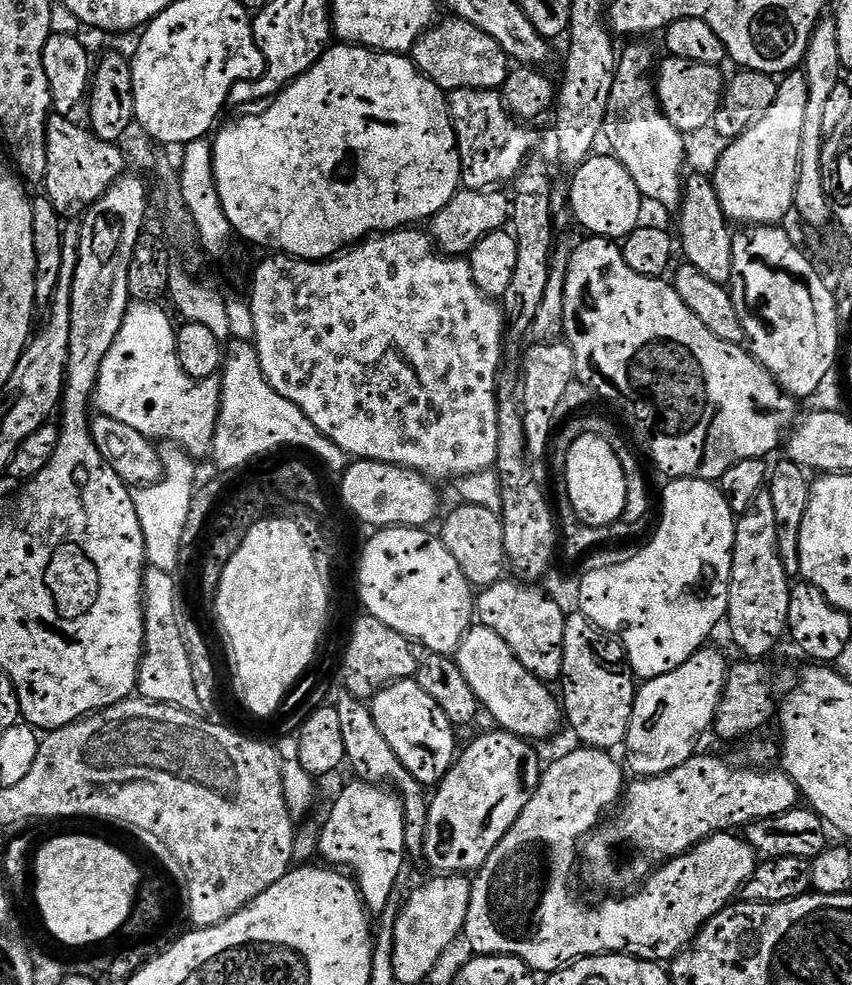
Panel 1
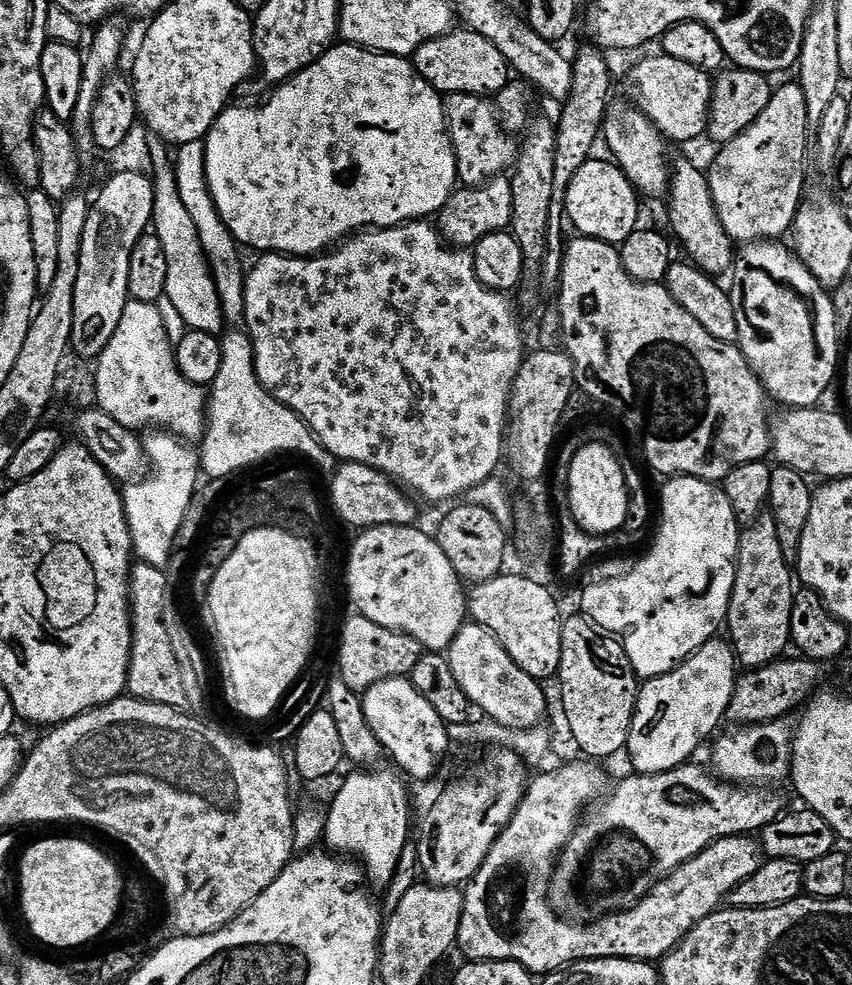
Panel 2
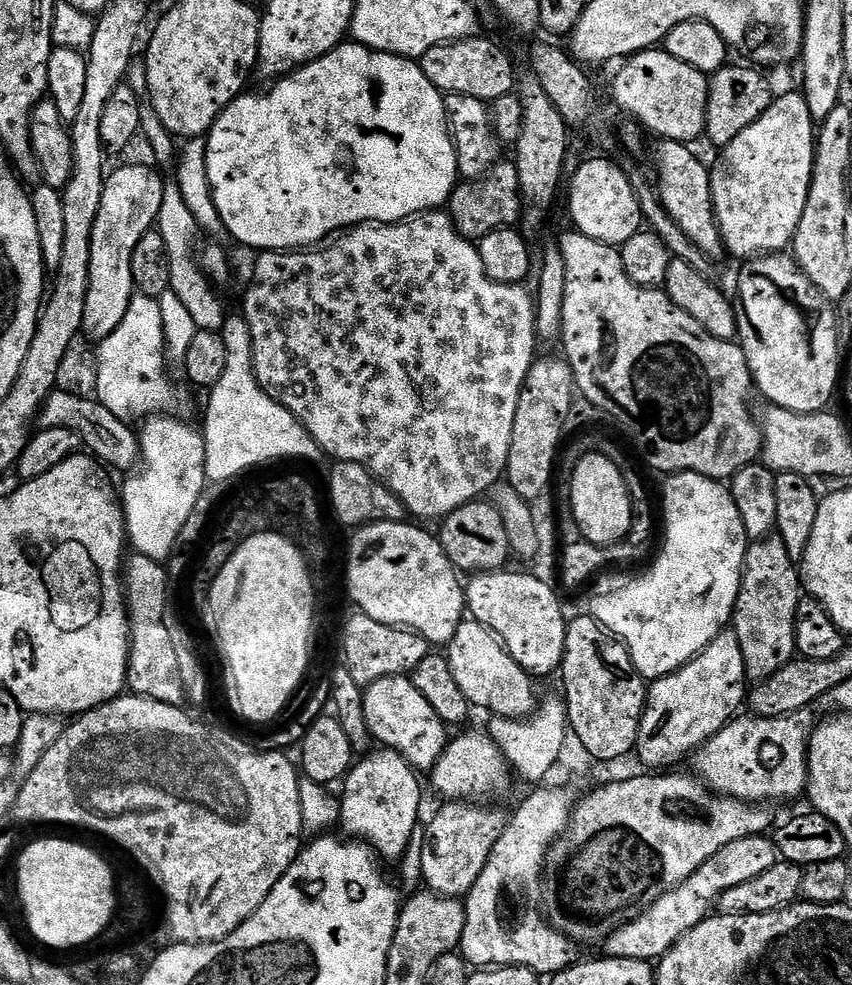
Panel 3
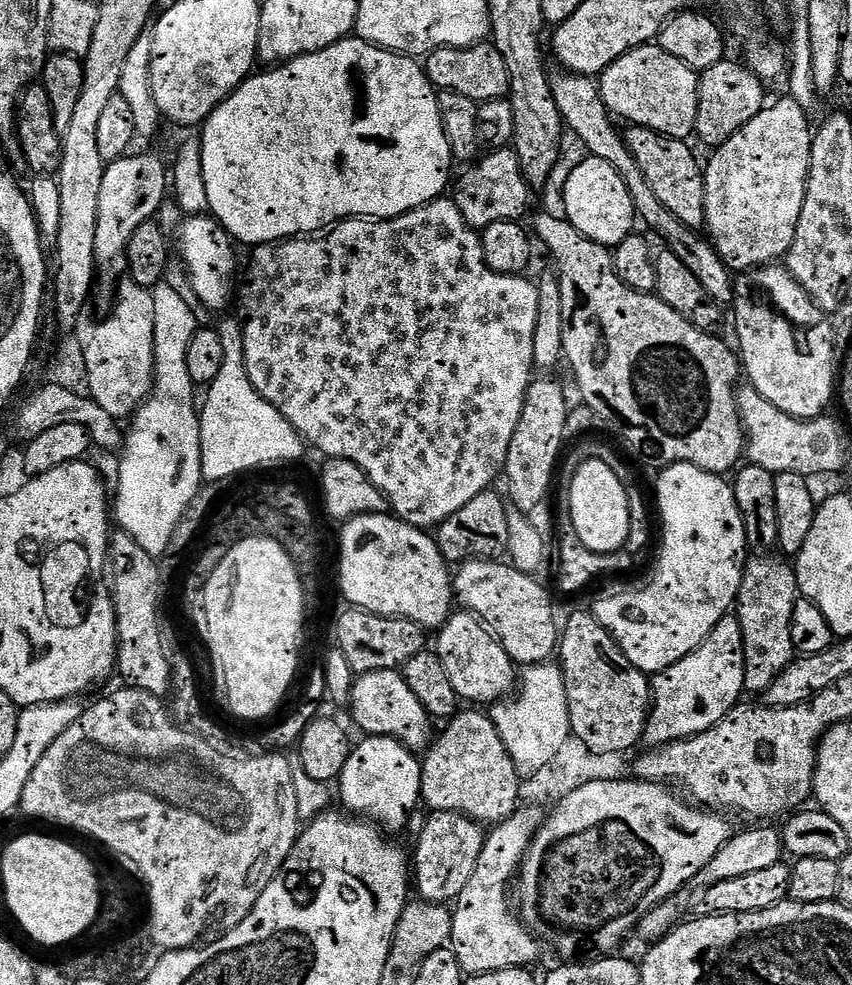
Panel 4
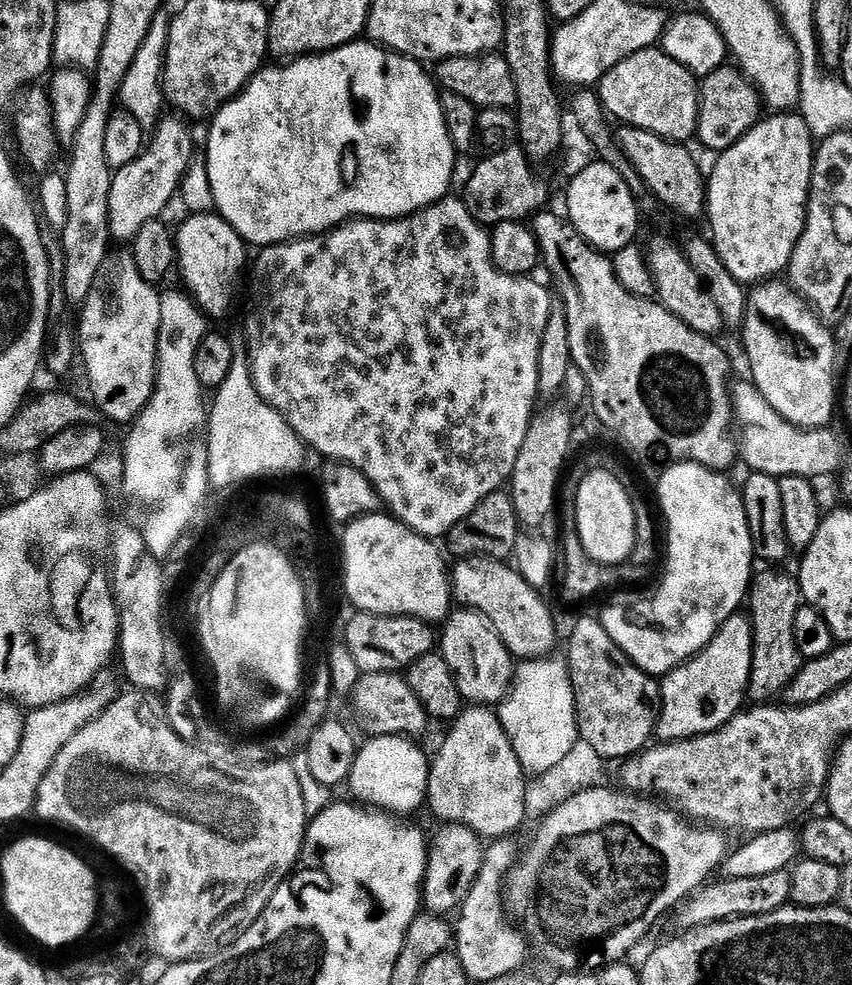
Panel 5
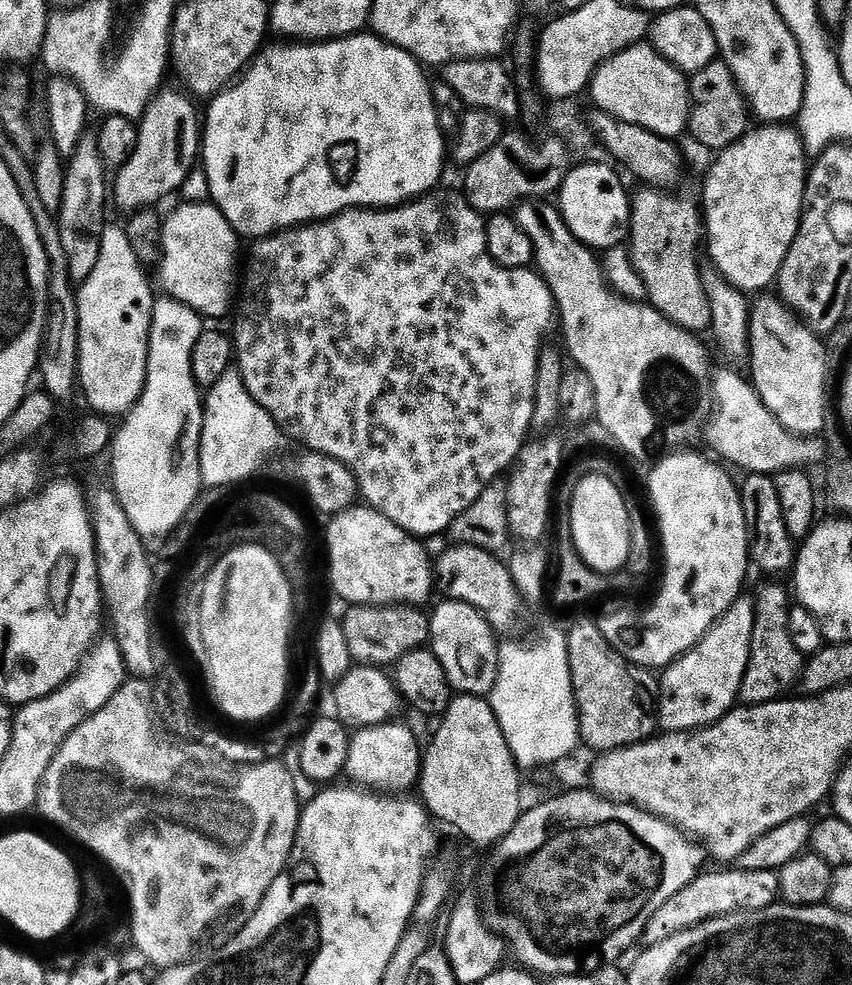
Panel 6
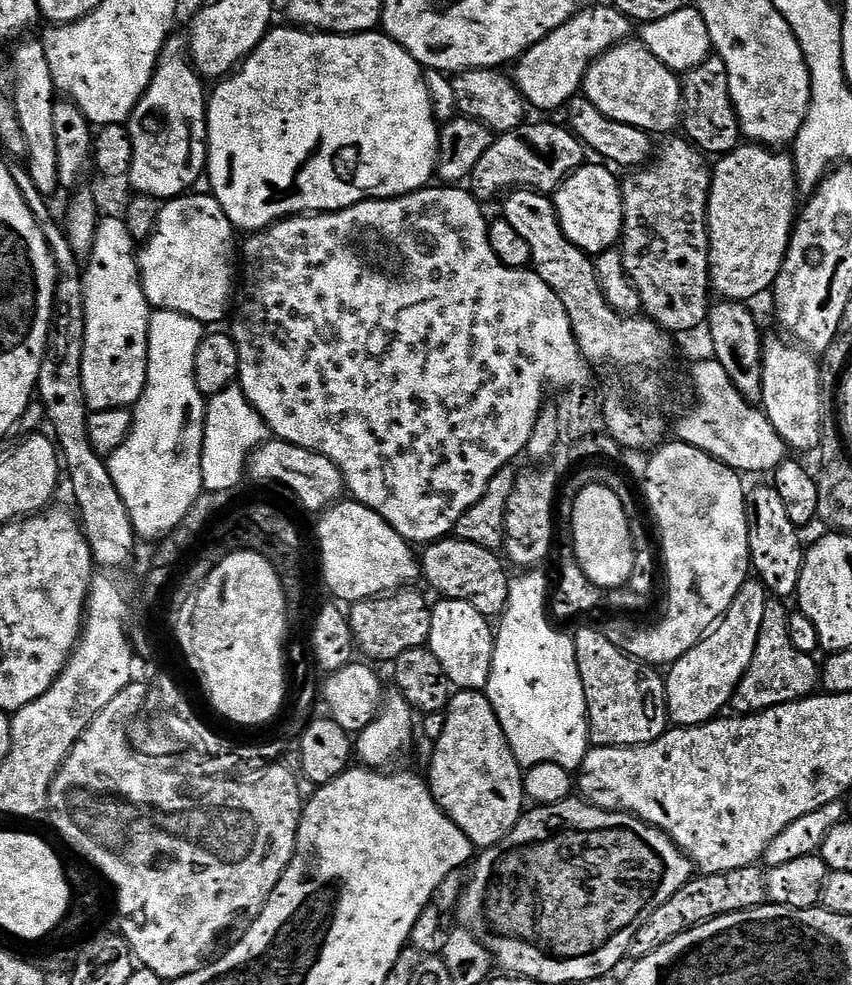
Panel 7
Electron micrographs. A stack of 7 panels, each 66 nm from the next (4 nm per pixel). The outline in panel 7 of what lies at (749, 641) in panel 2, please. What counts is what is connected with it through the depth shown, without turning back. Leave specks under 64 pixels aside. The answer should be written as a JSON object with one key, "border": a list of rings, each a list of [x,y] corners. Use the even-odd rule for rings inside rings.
{"border":[[[776,598],[769,599],[768,605],[766,606],[766,614],[762,614],[762,630],[758,630],[758,642],[754,646],[754,658],[750,662],[750,666],[746,670],[746,674],[738,682],[738,686],[736,687],[735,692],[732,693],[730,704],[731,707],[735,709],[737,713],[751,714],[753,712],[763,712],[765,708],[773,708],[774,706],[778,706],[779,704],[789,704],[790,702],[794,702],[795,700],[803,700],[805,696],[813,695],[813,693],[817,691],[818,685],[820,684],[820,668],[818,667],[818,660],[817,664],[815,660],[817,657],[807,652],[803,652],[802,650],[798,650],[795,644],[793,644],[792,642],[793,629],[790,627],[790,620],[788,624],[788,612],[780,604],[783,603],[781,603],[779,599]]]}

